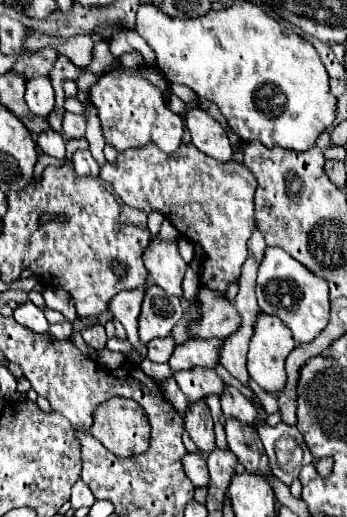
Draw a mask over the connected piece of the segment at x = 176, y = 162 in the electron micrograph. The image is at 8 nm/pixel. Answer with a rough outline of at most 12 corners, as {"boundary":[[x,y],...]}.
{"boundary":[[182,143],[126,149],[100,177],[204,249],[226,293],[254,229],[254,173]]}

